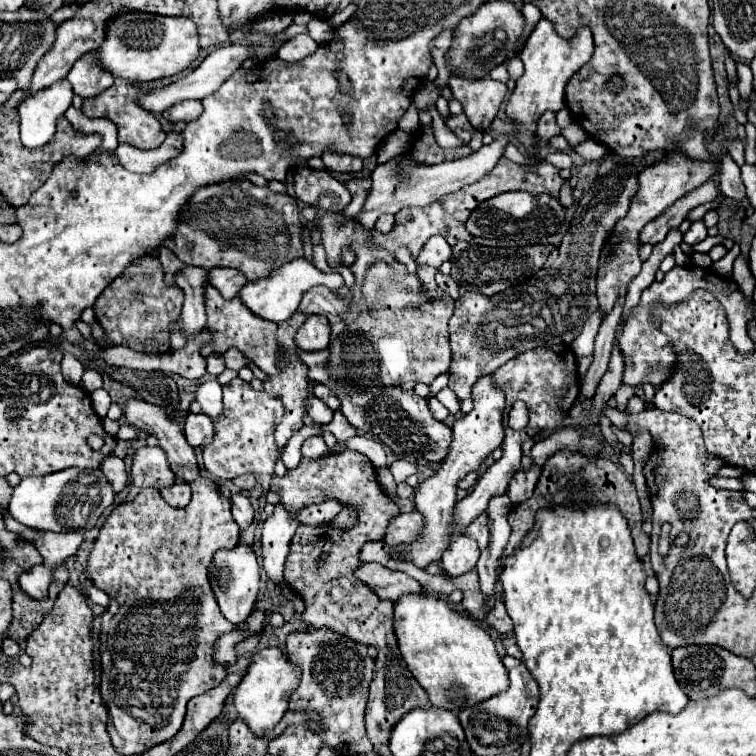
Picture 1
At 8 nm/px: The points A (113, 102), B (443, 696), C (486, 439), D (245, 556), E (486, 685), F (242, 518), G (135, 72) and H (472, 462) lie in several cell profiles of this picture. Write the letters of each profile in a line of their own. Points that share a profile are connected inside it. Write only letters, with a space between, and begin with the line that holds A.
A
B E
C H
D
F
G

